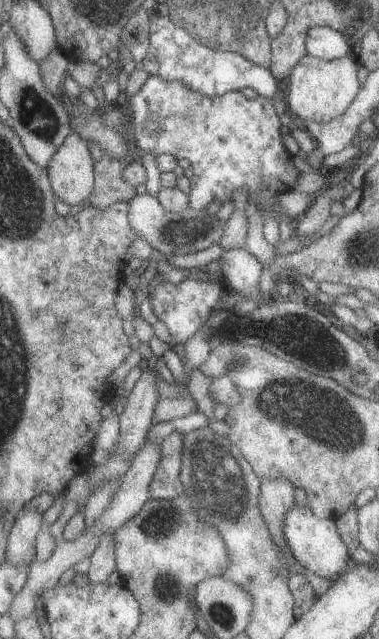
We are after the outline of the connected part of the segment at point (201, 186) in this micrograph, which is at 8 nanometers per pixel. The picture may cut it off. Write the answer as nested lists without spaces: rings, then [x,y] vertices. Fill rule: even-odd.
[[[148,75],[145,82],[141,85],[141,88],[139,88],[139,90],[137,90],[137,92],[125,102],[128,107],[127,127],[129,128],[129,133],[131,135],[130,139],[140,151],[155,156],[167,153],[171,154],[175,159],[185,158],[185,160],[189,162],[192,168],[192,176],[189,179],[190,191],[187,193],[187,206],[189,208],[200,211],[201,209],[205,209],[205,206],[209,204],[209,202],[219,202],[219,204],[223,205],[226,202],[230,202],[231,194],[233,194],[235,190],[239,190],[239,192],[245,194],[246,198],[255,198],[255,200],[257,200],[255,204],[251,202],[248,203],[247,201],[247,205],[253,206],[257,212],[259,212],[259,215],[262,216],[262,214],[267,214],[266,216],[271,216],[275,221],[281,220],[283,214],[275,208],[275,202],[278,202],[278,196],[281,192],[293,189],[293,184],[295,184],[295,180],[297,180],[297,176],[299,176],[300,172],[297,172],[297,168],[293,165],[293,156],[281,143],[282,135],[279,133],[279,118],[273,108],[271,98],[257,95],[256,98],[247,99],[241,94],[241,92],[229,91],[221,96],[207,99],[206,96],[201,96],[201,94],[193,92],[193,90],[187,88],[187,86],[181,86],[181,82],[167,82],[166,80],[161,80],[158,76]]]

